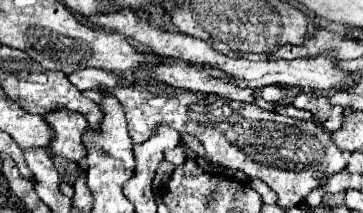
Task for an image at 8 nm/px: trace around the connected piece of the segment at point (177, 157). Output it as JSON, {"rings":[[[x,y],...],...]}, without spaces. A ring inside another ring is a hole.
{"rings":[[[177,145],[175,149],[165,151],[165,161],[173,163],[173,165],[181,165],[185,159],[187,159],[187,153],[183,151],[183,145]]]}

